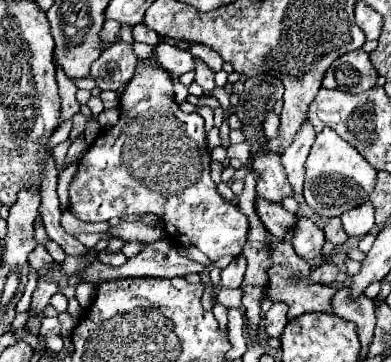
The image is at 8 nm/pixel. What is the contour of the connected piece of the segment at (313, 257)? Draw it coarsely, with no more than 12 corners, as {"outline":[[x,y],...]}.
{"outline":[[308,218],[296,222],[292,244],[312,266],[326,264],[324,232]]}

